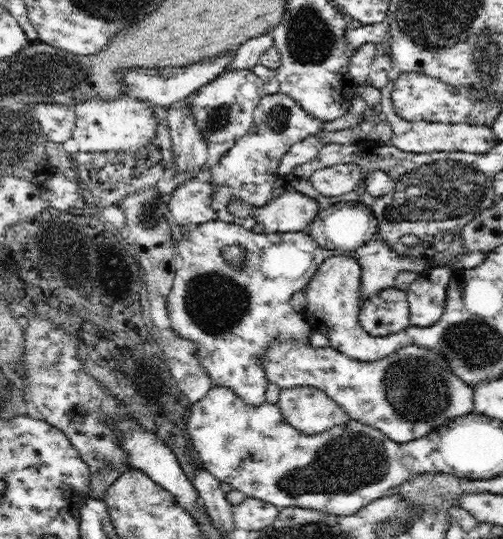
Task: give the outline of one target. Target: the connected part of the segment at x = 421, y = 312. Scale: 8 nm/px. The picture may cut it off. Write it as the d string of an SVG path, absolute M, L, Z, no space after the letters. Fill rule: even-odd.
M427 267L411 283L407 293L411 326L429 327L442 316L447 287L452 278L449 267Z

